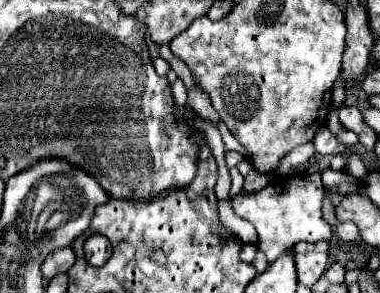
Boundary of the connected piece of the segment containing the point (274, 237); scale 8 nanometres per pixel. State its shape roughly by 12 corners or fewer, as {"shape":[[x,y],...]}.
{"shape":[[281,177],[232,208],[274,262],[330,238],[321,179]]}

